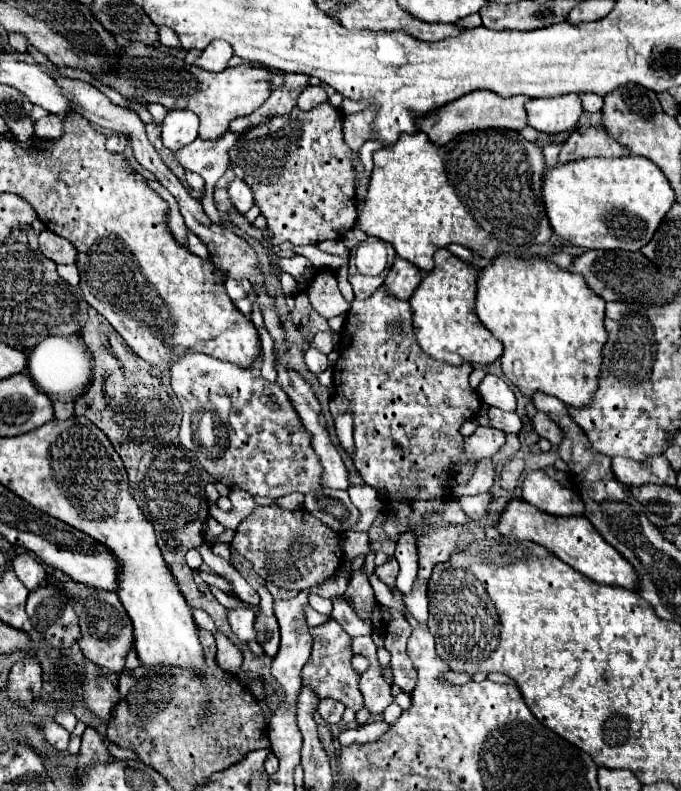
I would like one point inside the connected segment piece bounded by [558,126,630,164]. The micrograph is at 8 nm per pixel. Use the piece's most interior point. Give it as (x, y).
(587, 142)

